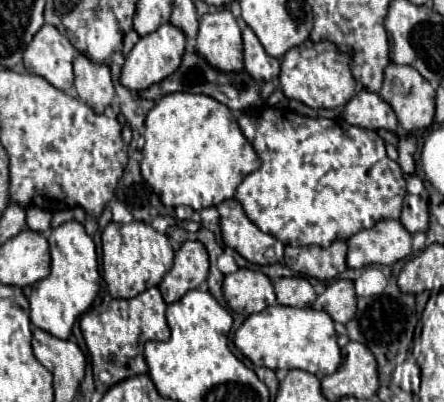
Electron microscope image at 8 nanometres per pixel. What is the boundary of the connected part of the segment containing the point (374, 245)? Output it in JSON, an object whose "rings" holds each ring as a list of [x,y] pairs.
{"rings":[[[380,220],[348,240],[348,268],[370,264],[394,264],[412,252],[412,234],[400,220]]]}

